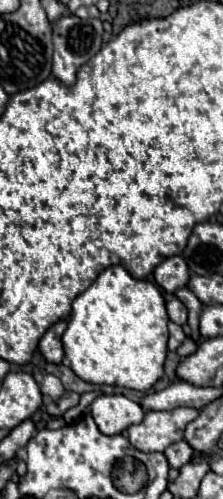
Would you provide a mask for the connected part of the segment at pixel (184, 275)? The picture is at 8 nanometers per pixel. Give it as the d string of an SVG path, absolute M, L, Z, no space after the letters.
M169 257L165 259L155 271L153 271L155 283L169 295L177 291L177 287L185 287L189 281L189 269L183 261L183 257Z

